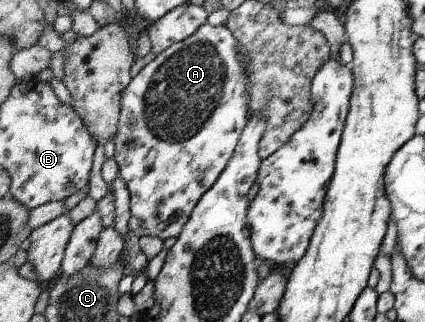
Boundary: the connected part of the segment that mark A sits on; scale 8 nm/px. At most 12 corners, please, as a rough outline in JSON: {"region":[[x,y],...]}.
{"region":[[206,22],[122,94],[119,177],[178,237],[248,123],[247,55]]}

